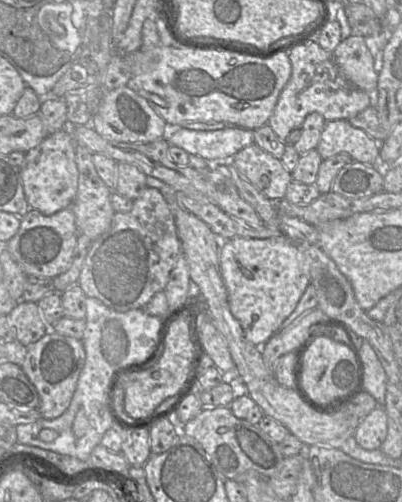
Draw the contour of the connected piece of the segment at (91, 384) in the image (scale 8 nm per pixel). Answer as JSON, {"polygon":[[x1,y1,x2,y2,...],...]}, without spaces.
{"polygon":[[86,299,86,328,81,339,85,362,67,410,55,419,41,418,36,422,17,425,17,442,70,455,88,461,92,450,100,444,104,433,113,425,120,426,109,401,113,375,124,365,153,361,162,346,168,318,152,316,143,309,116,311,99,299]]}

